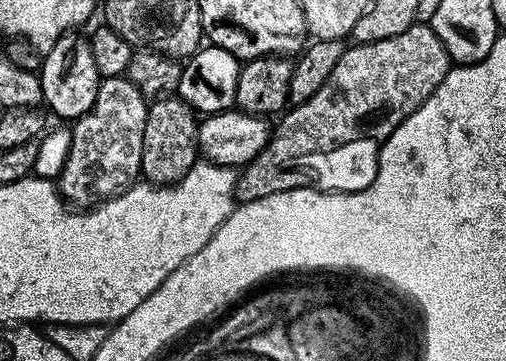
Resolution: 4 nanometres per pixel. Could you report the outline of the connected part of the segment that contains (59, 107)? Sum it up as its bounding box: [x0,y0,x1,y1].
[40,34,100,122]

